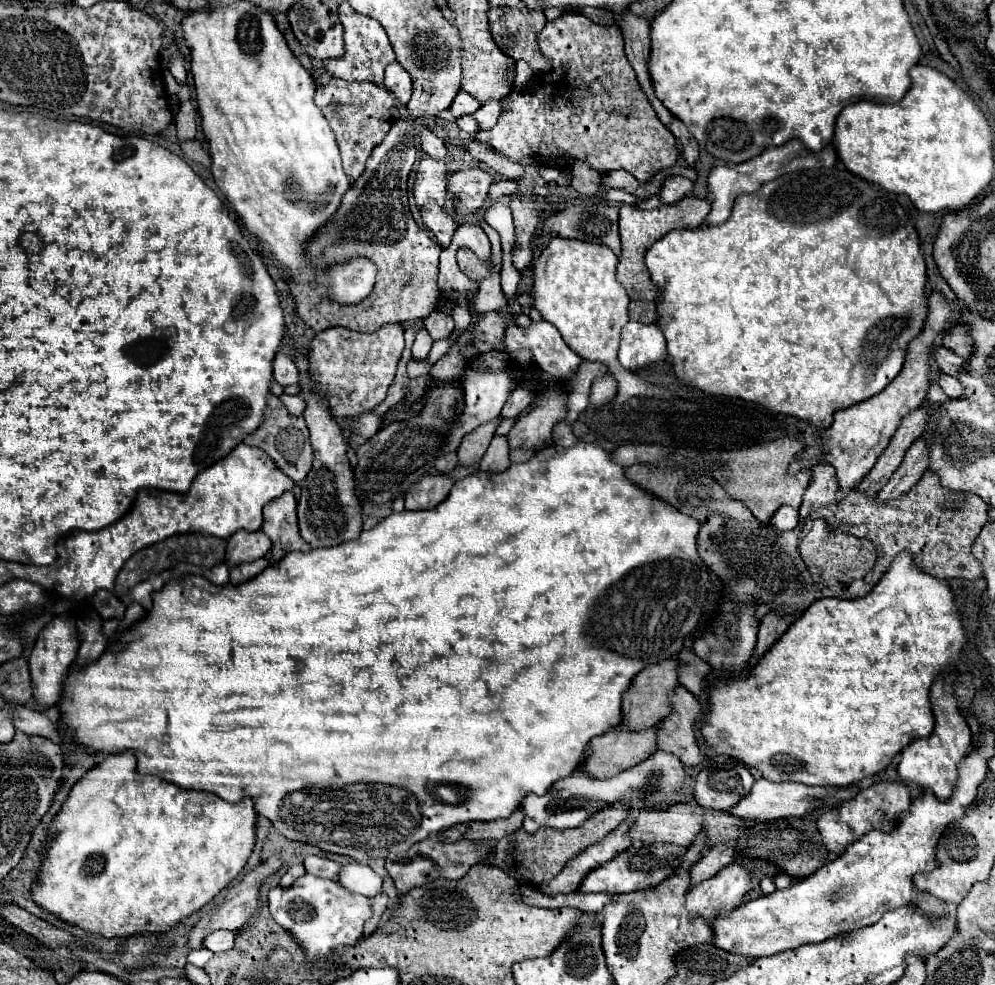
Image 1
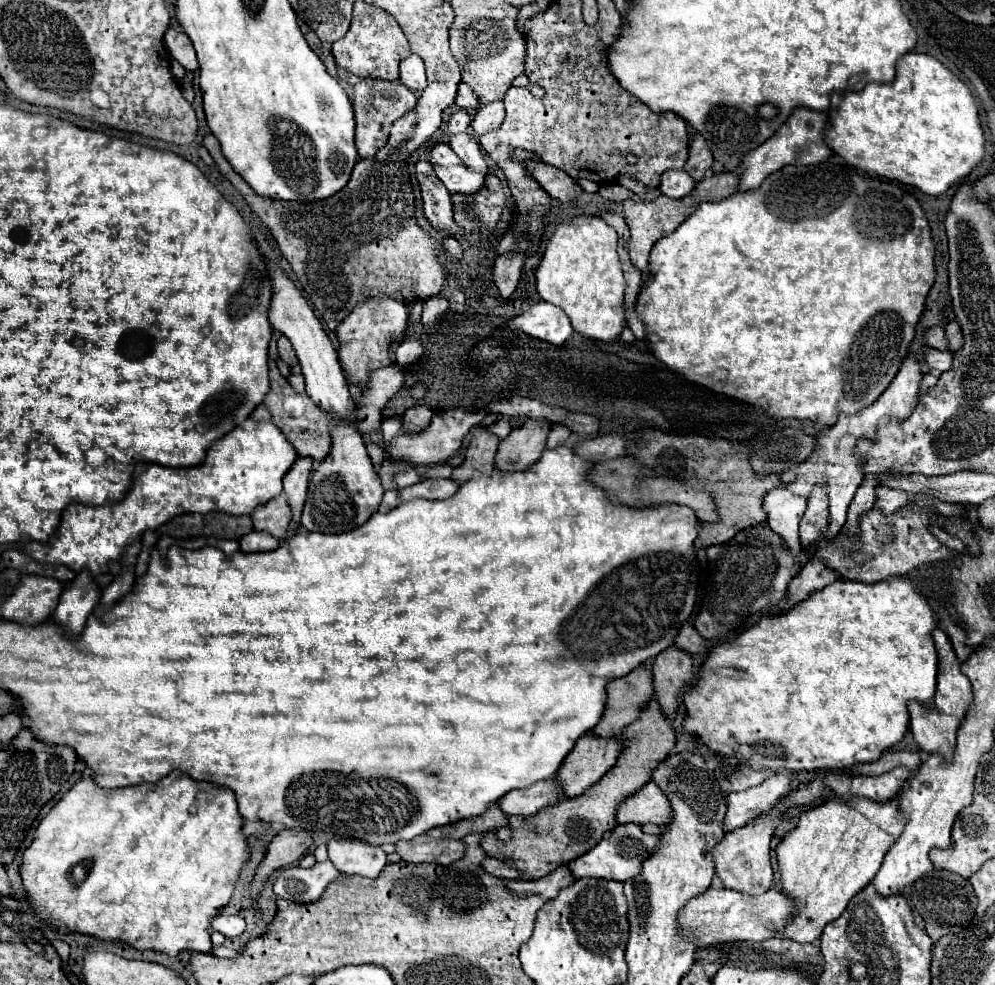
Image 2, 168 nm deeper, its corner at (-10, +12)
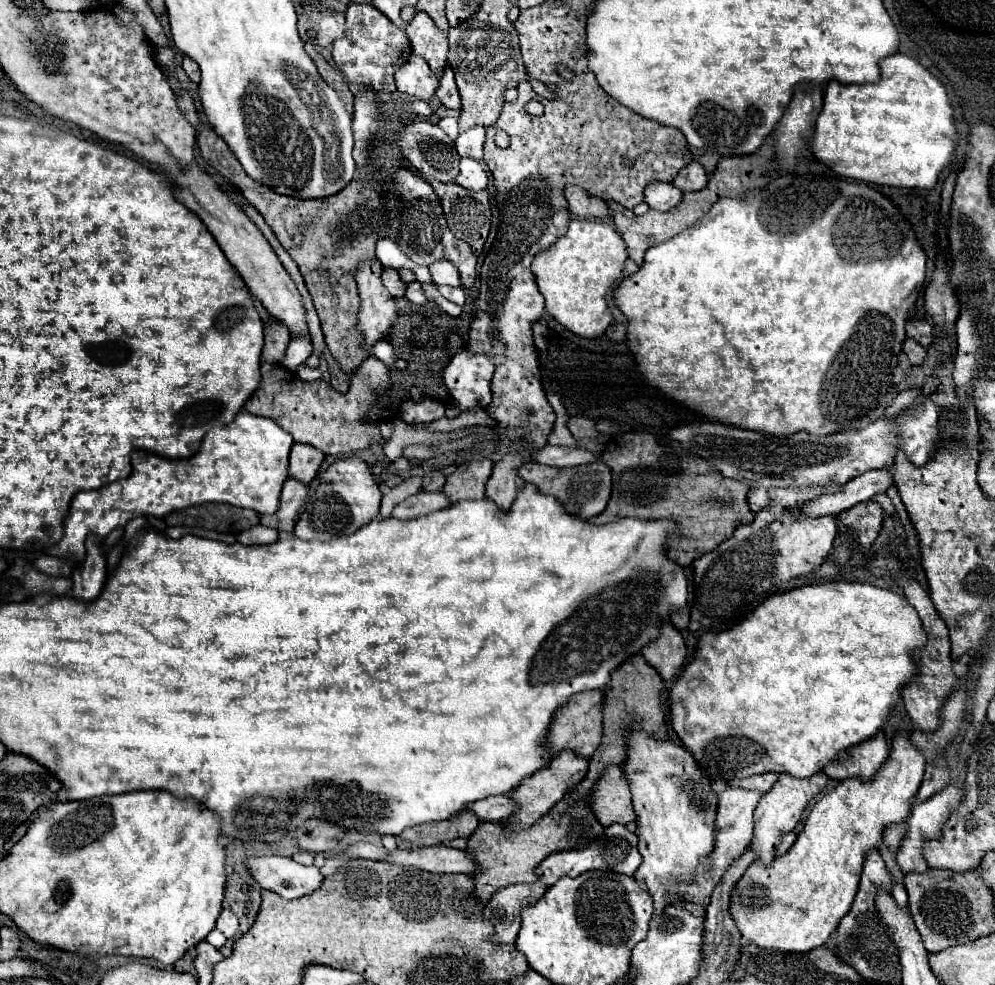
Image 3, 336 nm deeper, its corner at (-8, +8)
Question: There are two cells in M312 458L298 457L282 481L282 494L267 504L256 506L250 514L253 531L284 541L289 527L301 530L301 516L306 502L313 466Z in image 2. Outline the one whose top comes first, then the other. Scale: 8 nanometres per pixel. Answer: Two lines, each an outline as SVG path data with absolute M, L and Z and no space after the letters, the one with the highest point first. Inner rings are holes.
M298 457L282 481L282 493L285 493L291 509L291 526L295 527L296 530L301 530L301 516L306 502L313 461L312 458Z
M285 493L279 494L267 504L256 506L250 517L253 531L263 532L284 541L292 523L291 509Z

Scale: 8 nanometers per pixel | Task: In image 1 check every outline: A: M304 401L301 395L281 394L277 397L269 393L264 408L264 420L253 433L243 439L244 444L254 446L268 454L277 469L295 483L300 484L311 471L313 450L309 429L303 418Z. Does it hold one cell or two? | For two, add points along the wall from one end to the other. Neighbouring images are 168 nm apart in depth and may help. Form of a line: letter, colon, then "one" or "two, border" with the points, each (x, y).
A: two, border (279, 397), (282, 404), (291, 413), (302, 415)

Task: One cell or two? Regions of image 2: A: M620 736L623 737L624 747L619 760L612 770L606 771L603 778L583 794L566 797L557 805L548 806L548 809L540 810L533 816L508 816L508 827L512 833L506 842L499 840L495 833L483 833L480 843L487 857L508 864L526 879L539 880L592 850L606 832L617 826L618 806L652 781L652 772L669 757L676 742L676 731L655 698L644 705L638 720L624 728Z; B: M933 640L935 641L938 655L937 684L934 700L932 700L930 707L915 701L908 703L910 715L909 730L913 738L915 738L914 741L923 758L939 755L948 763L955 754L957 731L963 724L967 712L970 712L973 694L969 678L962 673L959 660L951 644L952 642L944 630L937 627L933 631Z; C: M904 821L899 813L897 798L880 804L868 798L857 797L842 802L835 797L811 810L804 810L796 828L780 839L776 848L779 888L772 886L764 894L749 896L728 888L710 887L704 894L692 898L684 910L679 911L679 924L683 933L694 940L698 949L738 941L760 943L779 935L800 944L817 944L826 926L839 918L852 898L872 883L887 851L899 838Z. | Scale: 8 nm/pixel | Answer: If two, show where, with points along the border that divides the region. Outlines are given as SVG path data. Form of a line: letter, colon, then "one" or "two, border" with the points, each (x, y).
A: one
B: one
C: two, border (779, 888), (794, 900), (797, 907), (793, 917), (782, 928), (780, 934)

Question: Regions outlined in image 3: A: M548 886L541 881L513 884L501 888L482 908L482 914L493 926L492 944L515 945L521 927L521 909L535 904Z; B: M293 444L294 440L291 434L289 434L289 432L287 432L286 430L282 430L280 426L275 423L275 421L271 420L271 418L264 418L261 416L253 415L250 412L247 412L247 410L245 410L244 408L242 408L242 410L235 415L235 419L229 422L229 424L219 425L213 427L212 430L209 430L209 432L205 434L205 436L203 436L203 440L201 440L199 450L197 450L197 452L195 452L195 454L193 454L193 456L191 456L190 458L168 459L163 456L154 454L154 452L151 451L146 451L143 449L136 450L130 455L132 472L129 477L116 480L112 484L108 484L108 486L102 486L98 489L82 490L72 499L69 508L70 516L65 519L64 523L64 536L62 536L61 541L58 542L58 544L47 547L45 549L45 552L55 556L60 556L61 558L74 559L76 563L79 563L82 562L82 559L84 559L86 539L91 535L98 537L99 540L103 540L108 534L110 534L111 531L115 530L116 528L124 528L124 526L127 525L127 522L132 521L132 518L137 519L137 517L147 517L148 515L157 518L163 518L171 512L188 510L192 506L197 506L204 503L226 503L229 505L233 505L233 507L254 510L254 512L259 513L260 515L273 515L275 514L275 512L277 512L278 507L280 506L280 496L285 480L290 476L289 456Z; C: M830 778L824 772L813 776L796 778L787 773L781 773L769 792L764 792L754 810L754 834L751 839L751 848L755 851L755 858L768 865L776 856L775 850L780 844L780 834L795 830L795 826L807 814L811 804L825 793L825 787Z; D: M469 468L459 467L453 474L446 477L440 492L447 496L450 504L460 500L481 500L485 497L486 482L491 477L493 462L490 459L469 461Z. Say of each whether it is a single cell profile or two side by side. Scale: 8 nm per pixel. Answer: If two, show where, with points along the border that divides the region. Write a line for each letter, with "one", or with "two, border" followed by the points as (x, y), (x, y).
A: one
B: one
C: one
D: one

